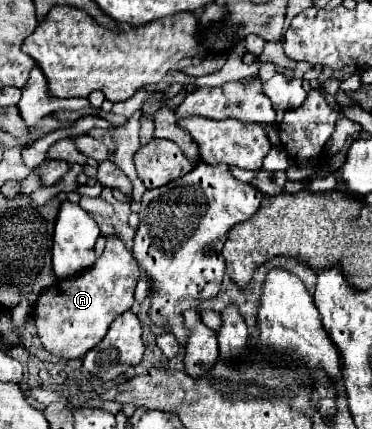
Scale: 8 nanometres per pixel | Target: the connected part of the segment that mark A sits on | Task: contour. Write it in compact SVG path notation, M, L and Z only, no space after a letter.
M116 234L104 238L106 248L92 268L72 278L56 280L54 286L42 290L34 306L38 338L42 346L58 358L82 358L106 336L114 318L134 304L134 288L140 280L138 264Z

